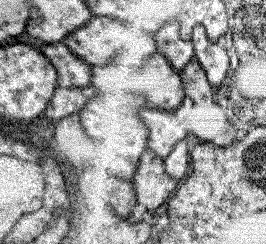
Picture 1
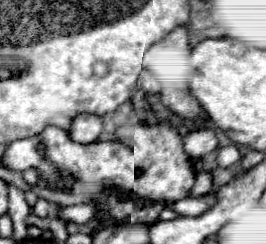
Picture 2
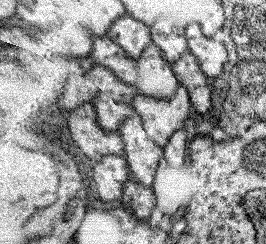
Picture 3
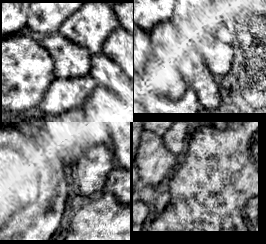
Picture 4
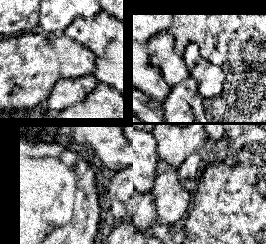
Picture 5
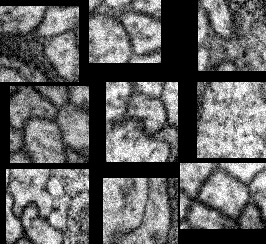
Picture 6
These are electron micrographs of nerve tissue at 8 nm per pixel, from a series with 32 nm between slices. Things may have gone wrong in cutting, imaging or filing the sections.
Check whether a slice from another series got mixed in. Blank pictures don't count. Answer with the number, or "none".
2

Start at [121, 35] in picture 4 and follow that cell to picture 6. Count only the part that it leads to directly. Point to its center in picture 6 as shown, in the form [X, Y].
[230, 196]

